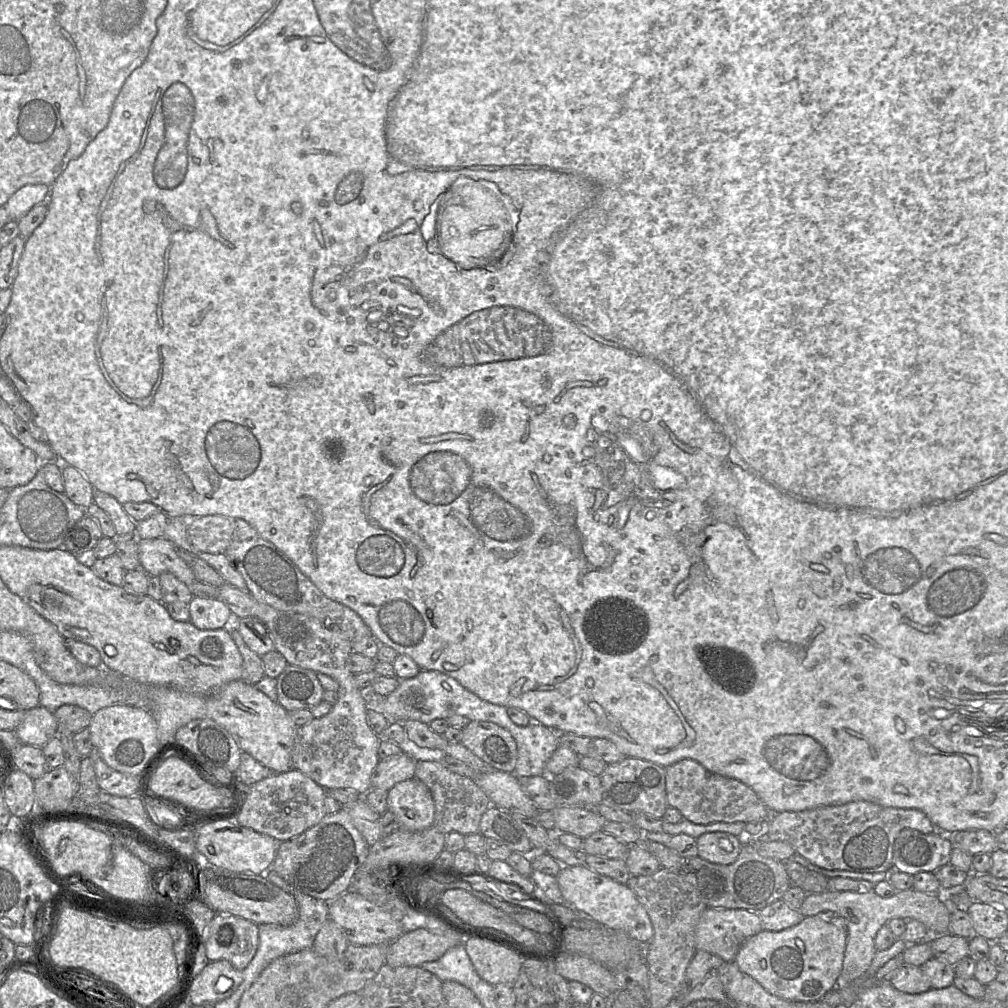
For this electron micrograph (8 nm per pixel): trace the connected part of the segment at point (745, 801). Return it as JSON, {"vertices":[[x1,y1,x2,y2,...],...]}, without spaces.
{"vertices":[[682,759,665,767,665,772,668,806,676,808,692,823,749,823,766,821,770,817,770,810,753,789,737,779,715,774,695,760]]}

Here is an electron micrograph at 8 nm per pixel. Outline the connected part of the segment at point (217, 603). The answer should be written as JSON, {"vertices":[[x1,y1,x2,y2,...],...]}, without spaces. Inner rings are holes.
{"vertices":[[193,597,188,606,190,622,201,630,229,628,235,615,220,599]]}

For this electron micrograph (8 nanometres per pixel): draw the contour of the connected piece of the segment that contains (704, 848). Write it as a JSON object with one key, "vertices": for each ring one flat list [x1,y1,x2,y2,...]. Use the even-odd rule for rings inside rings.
{"vertices":[[707,832,696,838,698,856,716,864,732,864,738,858,744,839,727,832]]}

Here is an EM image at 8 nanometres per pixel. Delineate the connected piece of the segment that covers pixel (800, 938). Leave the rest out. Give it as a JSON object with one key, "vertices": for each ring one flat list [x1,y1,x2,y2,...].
{"vertices":[[822,912,782,931,762,930,741,946,734,961,775,996,789,1001,820,1001,842,983,846,944,846,920,836,912]]}

